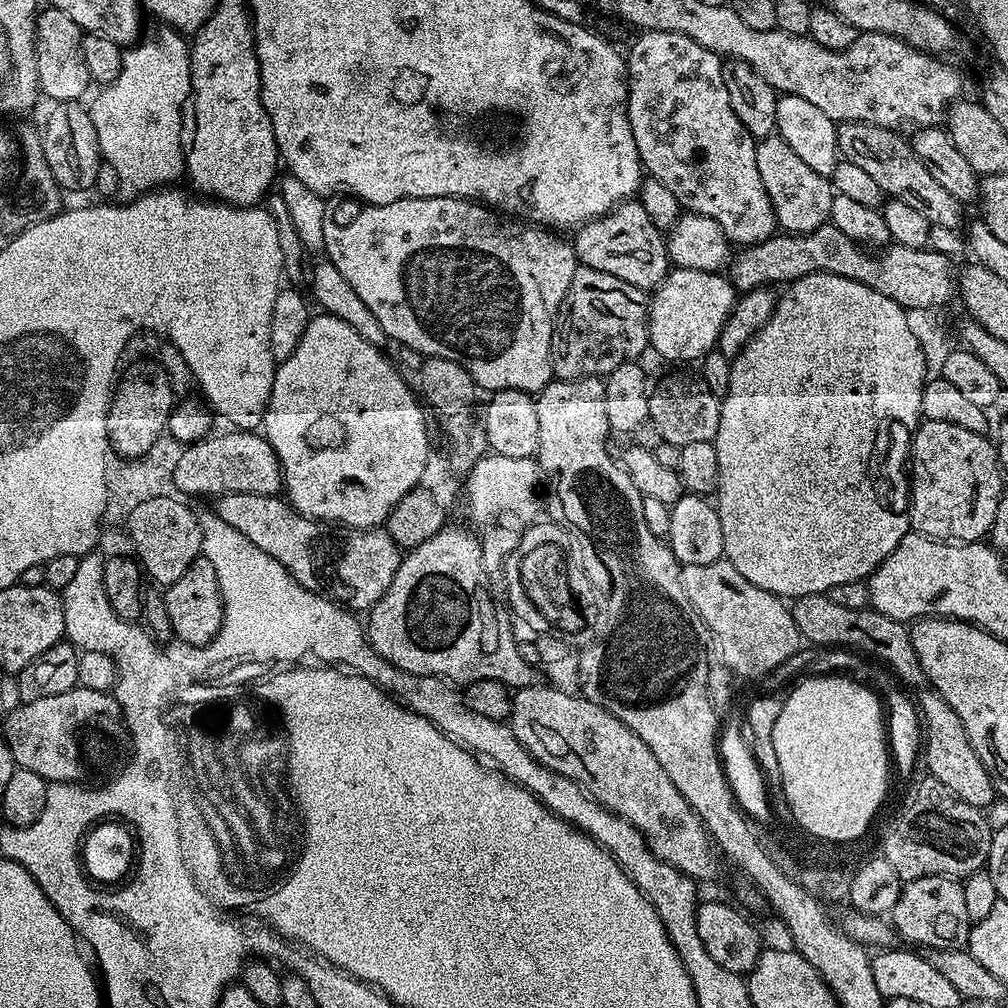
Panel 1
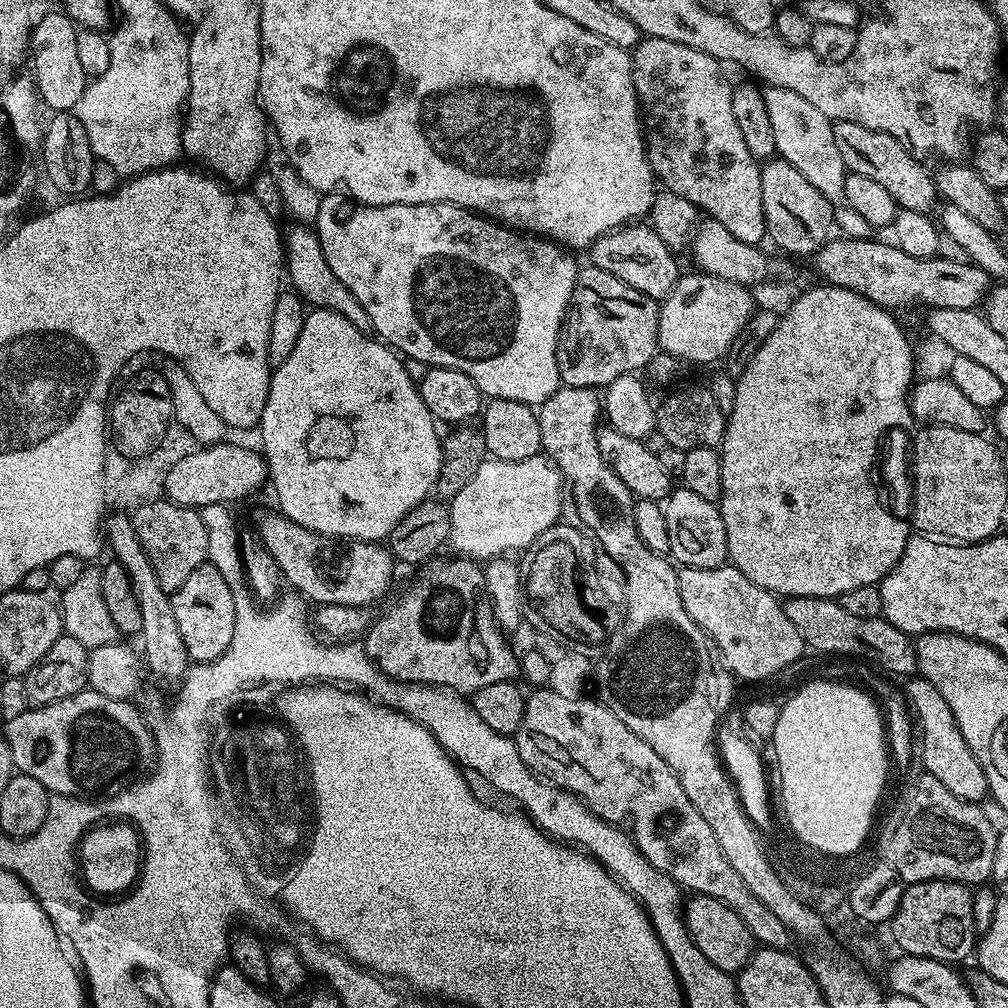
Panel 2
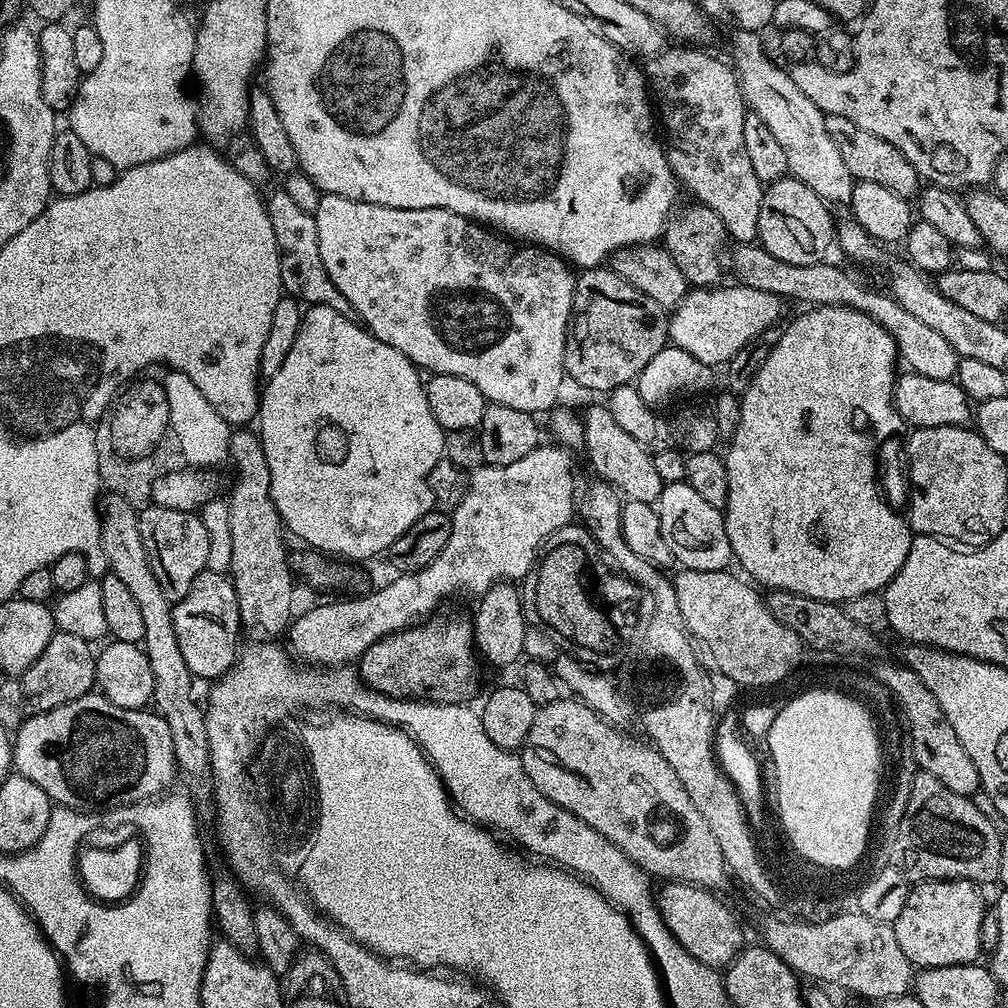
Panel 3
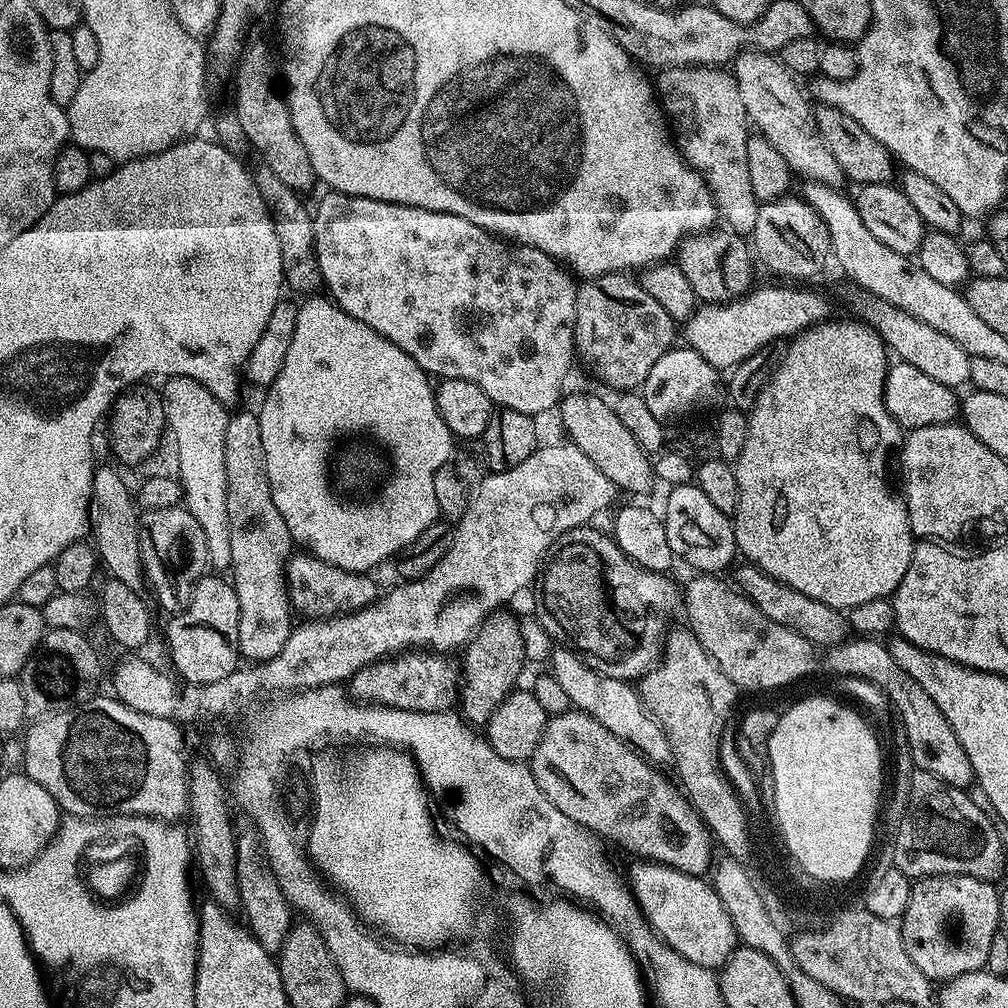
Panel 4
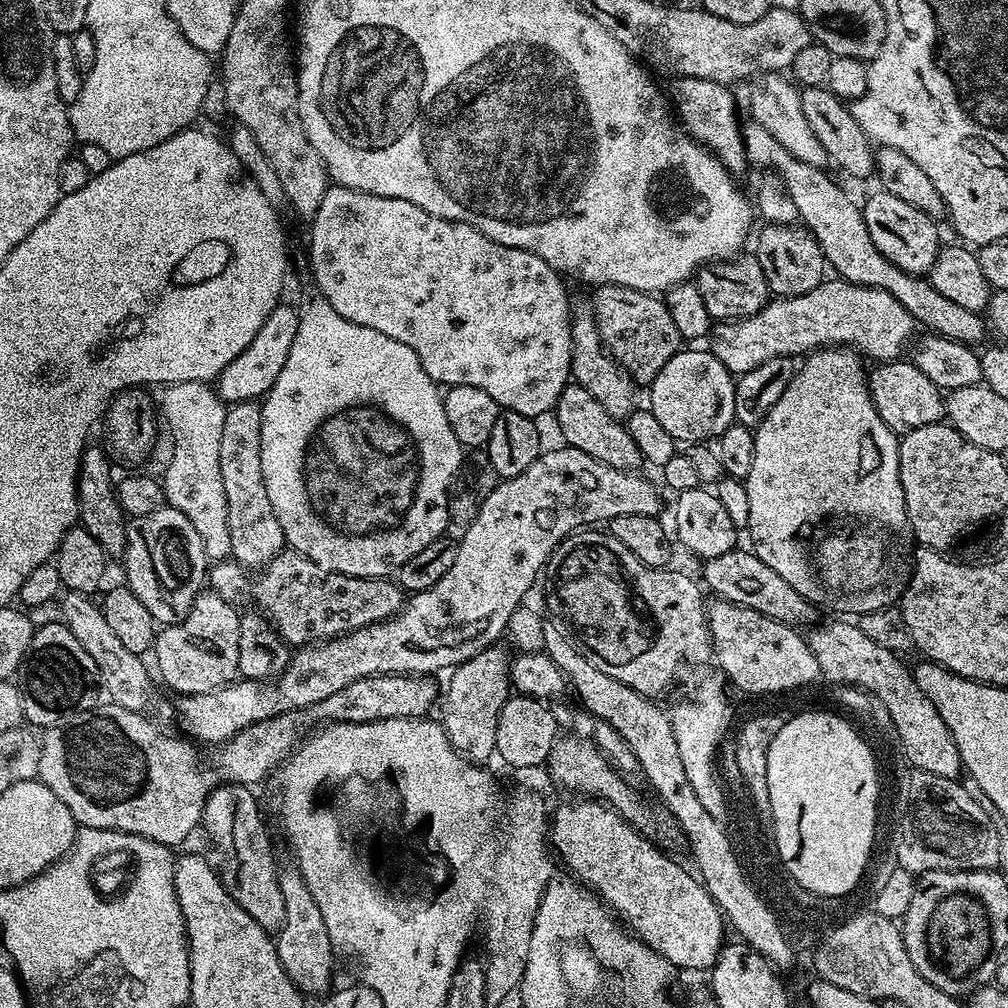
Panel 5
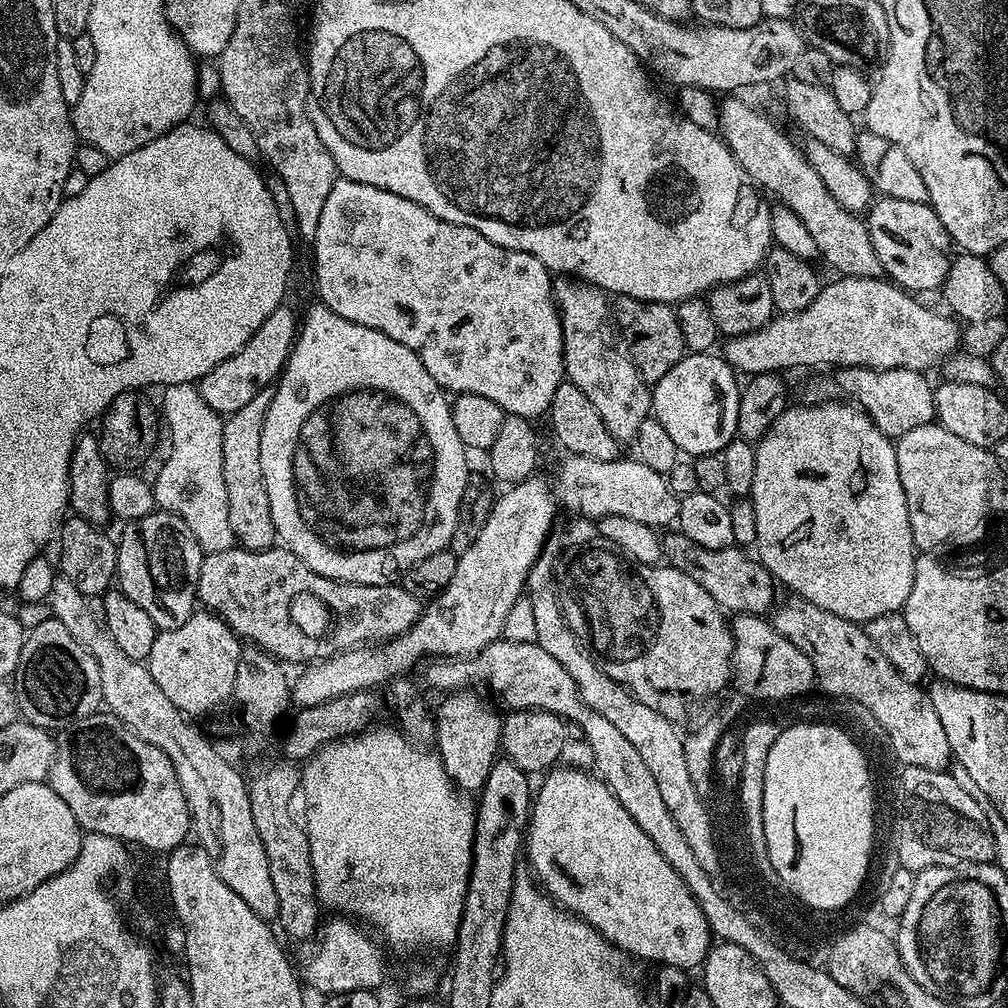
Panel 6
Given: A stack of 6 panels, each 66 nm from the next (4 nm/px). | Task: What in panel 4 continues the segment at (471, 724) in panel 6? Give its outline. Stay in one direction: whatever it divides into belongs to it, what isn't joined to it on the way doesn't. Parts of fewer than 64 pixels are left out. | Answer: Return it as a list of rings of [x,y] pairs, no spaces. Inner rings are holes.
[[[499,609],[493,612],[484,620],[483,626],[476,635],[468,642],[465,647],[464,662],[460,664],[460,695],[458,706],[461,715],[467,723],[477,726],[485,725],[493,714],[493,710],[501,704],[509,692],[515,687],[514,682],[517,680],[523,666],[526,666],[525,650],[518,618],[508,612],[507,609]]]

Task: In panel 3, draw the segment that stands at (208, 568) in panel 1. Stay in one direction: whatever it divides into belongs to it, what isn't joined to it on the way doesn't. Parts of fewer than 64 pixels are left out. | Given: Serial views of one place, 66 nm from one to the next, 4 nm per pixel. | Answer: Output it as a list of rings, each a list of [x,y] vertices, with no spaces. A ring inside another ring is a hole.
[[[205,570],[194,578],[186,598],[175,601],[172,605],[172,617],[174,618],[174,634],[178,634],[178,647],[182,649],[182,658],[186,658],[186,666],[191,670],[193,677],[200,676],[207,682],[215,681],[232,668],[237,661],[238,647],[236,643],[242,637],[242,625],[240,611],[238,610],[238,598],[231,579],[223,571]]]

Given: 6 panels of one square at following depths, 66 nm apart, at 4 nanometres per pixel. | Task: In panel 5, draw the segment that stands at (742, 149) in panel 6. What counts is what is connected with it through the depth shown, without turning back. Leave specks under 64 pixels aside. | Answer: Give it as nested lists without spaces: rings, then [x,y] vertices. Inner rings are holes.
[[[745,123],[742,131],[749,165],[756,167],[757,164],[758,167],[764,168],[760,170],[771,170],[780,177],[794,202],[799,223],[811,232],[822,250],[827,267],[831,271],[833,268],[836,271],[833,273],[839,279],[849,280],[852,284],[867,288],[881,288],[886,290],[886,294],[894,294],[894,298],[898,298],[898,302],[902,302],[902,306],[910,310],[919,325],[924,327],[925,324],[928,327],[925,329],[929,333],[970,345],[975,345],[976,340],[983,338],[986,324],[981,313],[965,310],[962,306],[950,302],[950,298],[942,298],[942,294],[938,294],[938,290],[934,290],[934,286],[929,284],[927,279],[921,278],[915,272],[907,272],[894,266],[894,262],[887,260],[876,249],[870,239],[870,230],[866,230],[866,218],[861,205],[855,204],[830,180],[824,168],[799,161],[760,124]]]

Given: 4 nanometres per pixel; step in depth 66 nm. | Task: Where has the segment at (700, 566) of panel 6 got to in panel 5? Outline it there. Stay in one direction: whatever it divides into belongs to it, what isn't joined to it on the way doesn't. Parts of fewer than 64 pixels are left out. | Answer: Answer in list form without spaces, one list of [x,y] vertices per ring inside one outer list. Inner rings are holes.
[[[735,548],[726,554],[719,555],[703,563],[703,583],[714,592],[719,599],[734,602],[735,605],[746,606],[748,609],[757,610],[784,624],[801,626],[811,625],[816,619],[816,607],[813,601],[805,599],[785,579],[779,577],[774,570],[762,562],[756,554],[750,550]]]

